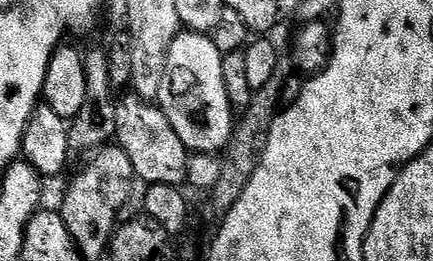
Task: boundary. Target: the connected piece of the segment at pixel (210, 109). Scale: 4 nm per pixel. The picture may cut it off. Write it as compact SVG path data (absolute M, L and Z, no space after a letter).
M184 30L173 41L173 49L169 49L169 66L165 81L161 81L157 105L169 117L169 125L177 129L177 137L181 137L188 152L222 152L234 133L237 119L225 93L225 77L221 77L223 57L210 34L197 31Z

